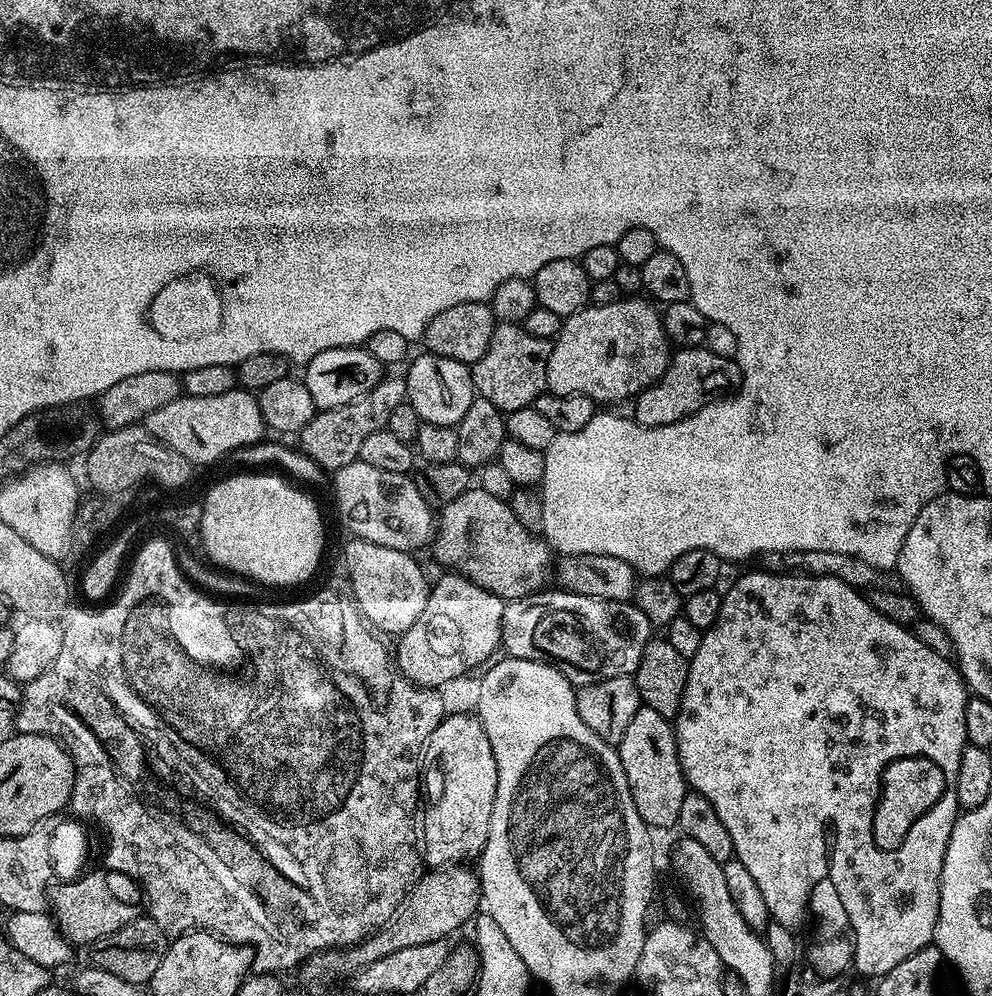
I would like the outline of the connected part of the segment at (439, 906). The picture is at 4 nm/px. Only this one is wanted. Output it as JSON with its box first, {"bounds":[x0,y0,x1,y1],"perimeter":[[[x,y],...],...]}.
{"bounds":[299,866,482,980],"perimeter":[[[449,866],[446,868],[433,868],[425,871],[413,884],[411,892],[404,898],[402,907],[396,915],[391,916],[379,930],[343,950],[329,950],[314,956],[309,956],[299,969],[300,976],[304,980],[336,980],[339,976],[351,977],[362,968],[370,967],[378,958],[386,958],[386,954],[394,954],[394,950],[406,950],[406,946],[426,946],[426,942],[447,941],[451,932],[456,932],[464,923],[471,921],[477,915],[482,904],[480,895],[480,881],[477,873],[472,872],[468,866]]]}

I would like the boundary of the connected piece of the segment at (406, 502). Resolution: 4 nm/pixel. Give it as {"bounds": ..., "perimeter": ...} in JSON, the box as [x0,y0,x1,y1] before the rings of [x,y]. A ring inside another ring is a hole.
{"bounds":[334,459,434,553],"perimeter":[[[360,459],[353,464],[342,466],[334,474],[336,480],[336,508],[344,519],[346,527],[357,540],[369,540],[378,546],[390,546],[390,550],[402,550],[415,553],[429,543],[434,536],[434,510],[422,498],[415,479],[408,474],[390,474],[390,470],[378,470],[375,466],[366,466]]]}

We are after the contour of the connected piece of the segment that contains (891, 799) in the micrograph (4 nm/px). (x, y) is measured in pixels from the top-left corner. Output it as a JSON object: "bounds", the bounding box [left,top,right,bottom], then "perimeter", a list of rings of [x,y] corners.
{"bounds":[872,756,948,852],"perimeter":[[[904,756],[884,768],[880,779],[879,798],[872,815],[872,840],[882,850],[892,852],[906,838],[910,826],[938,802],[948,787],[942,768],[925,756]]]}

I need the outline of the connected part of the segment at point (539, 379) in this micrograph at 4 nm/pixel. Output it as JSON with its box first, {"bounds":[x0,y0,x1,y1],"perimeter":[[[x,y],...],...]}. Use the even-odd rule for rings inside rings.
{"bounds":[471,323,553,414],"perimeter":[[[497,323],[490,346],[486,346],[486,354],[471,365],[475,395],[486,398],[486,402],[494,402],[494,406],[505,414],[533,407],[536,399],[548,387],[546,366],[550,362],[552,345],[553,341],[526,334],[521,325]]]}

